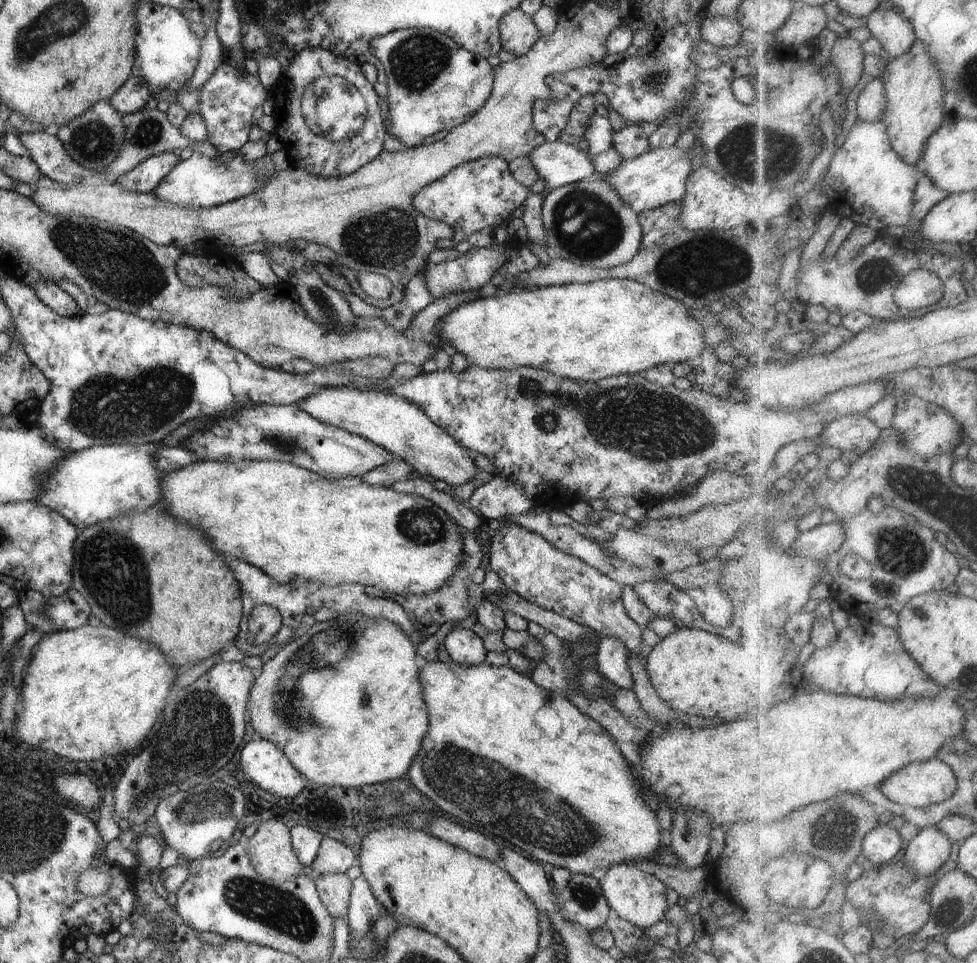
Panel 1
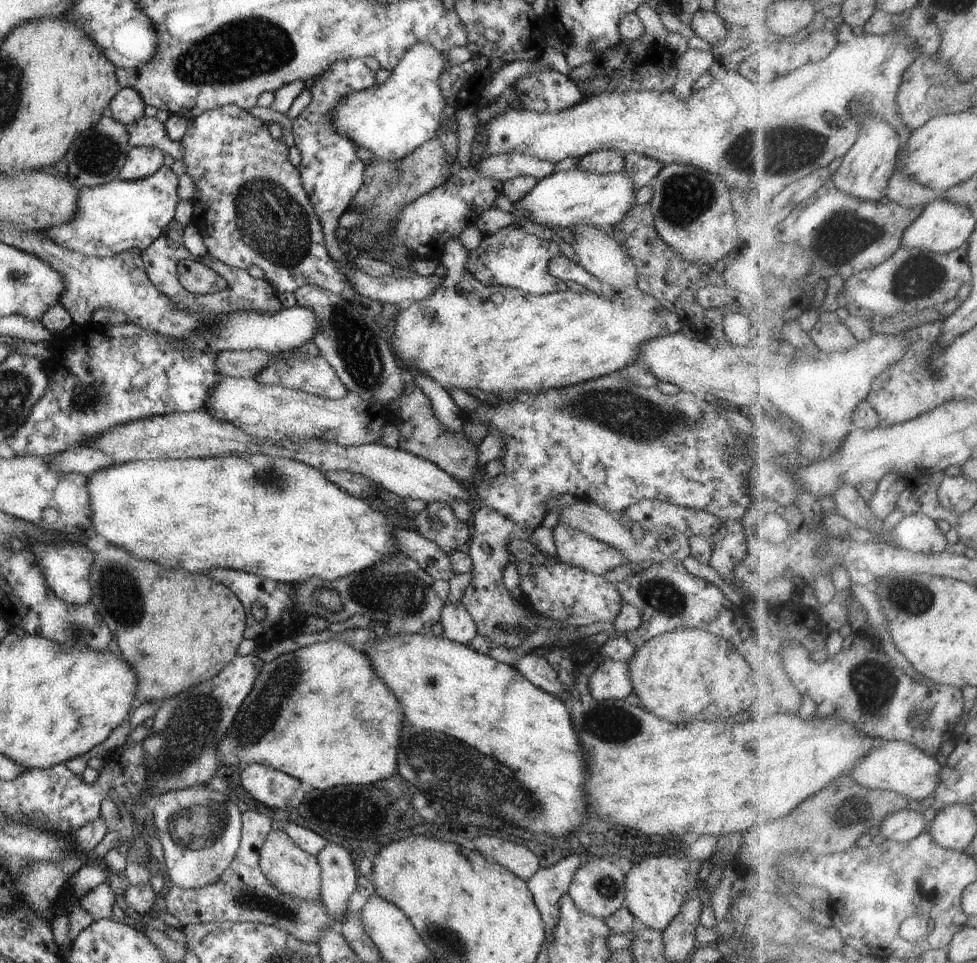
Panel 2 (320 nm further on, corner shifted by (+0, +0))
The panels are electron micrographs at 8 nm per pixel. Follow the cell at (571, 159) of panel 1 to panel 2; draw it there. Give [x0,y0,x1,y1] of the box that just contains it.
[471,153,554,180]

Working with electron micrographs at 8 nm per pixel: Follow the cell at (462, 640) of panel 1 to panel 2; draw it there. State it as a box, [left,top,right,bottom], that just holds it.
[439,601,478,644]

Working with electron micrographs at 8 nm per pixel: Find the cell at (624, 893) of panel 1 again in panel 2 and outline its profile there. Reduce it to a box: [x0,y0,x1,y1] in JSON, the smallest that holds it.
[625,855,701,932]

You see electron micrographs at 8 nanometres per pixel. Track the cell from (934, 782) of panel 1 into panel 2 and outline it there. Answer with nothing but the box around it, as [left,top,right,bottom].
[851,740,944,800]

